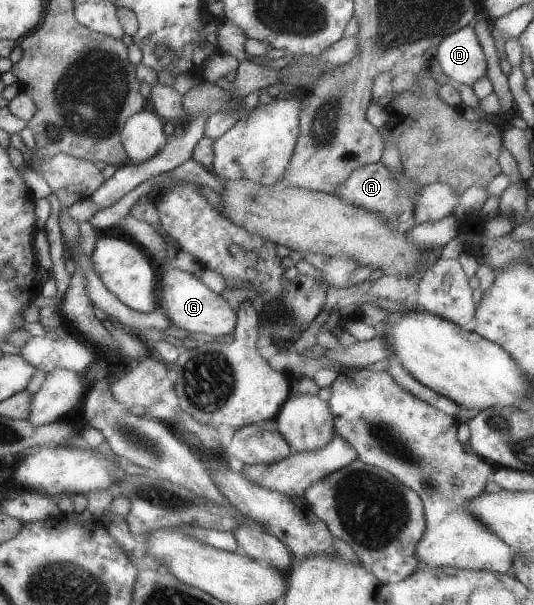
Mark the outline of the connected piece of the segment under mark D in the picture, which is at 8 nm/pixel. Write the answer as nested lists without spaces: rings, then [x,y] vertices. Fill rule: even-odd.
[[[475,20],[447,35],[436,48],[436,60],[451,81],[471,86],[485,77],[485,57],[473,33]]]

